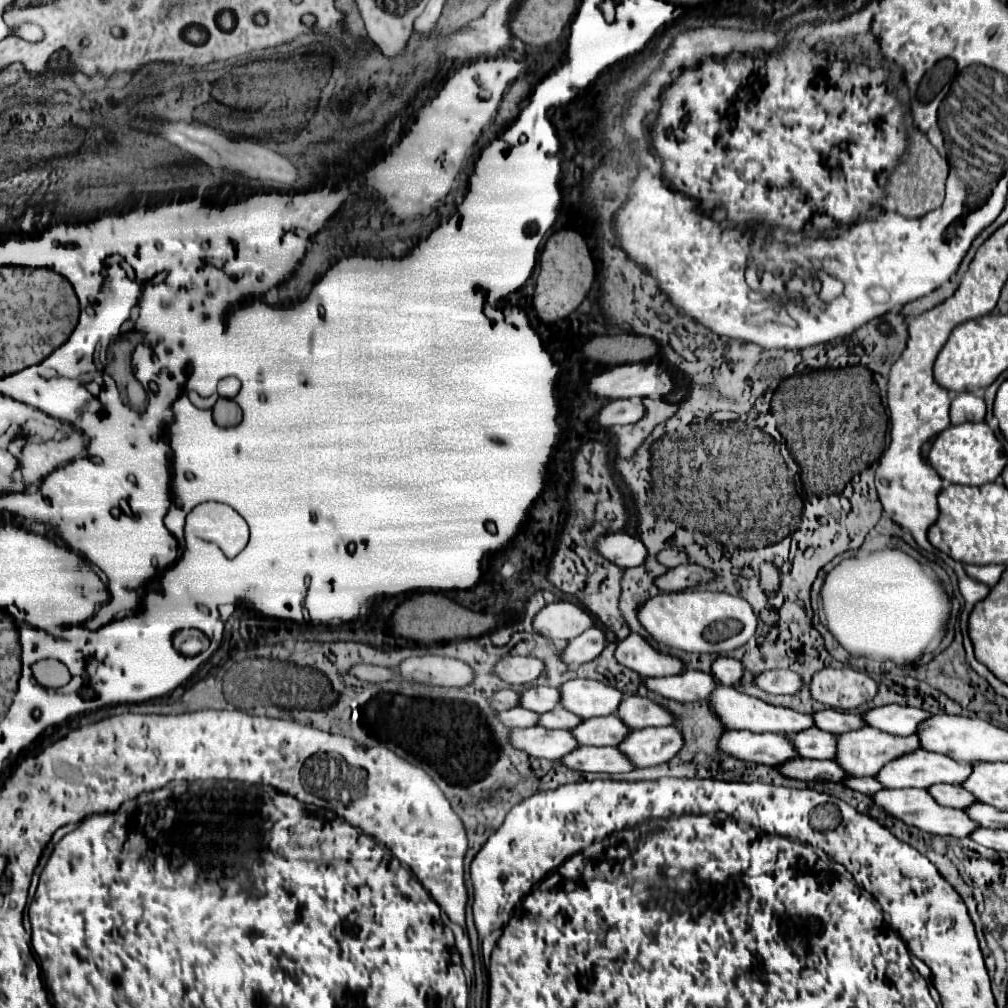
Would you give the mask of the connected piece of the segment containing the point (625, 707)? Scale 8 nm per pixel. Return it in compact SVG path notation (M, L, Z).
M626 696L622 700L622 708L618 708L618 716L626 726L634 730L642 730L648 726L660 728L676 724L676 716L670 710L642 696Z

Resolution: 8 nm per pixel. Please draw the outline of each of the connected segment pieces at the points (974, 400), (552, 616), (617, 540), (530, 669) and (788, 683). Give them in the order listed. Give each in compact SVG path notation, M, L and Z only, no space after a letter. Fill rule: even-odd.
M958 394L952 400L950 408L950 420L952 424L962 424L962 422L982 422L986 416L986 404L982 398L974 394Z
M552 602L552 604L548 604L548 606L534 618L534 630L536 630L538 634L550 638L550 640L560 638L560 640L568 640L568 642L570 642L570 640L574 640L576 636L580 636L580 634L582 634L586 628L590 628L590 626L594 626L592 616L590 616L586 610L582 610L580 606L572 604L572 602Z
M608 534L598 540L598 550L604 558L614 562L620 568L636 568L642 566L648 558L646 546L640 542L640 538L632 534Z
M506 656L496 664L496 674L512 686L526 686L534 682L542 672L544 672L544 662L538 658Z
M768 670L756 678L758 688L768 694L788 694L794 696L802 690L802 678L792 670Z

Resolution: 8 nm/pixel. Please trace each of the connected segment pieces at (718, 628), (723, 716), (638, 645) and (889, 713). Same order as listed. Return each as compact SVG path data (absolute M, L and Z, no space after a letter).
M708 590L658 594L642 606L638 616L642 626L658 644L686 652L728 652L740 648L756 634L758 628L758 618L744 598Z
M718 686L712 696L710 696L710 706L714 708L714 712L720 716L720 720L726 724L726 728L730 730L750 730L750 732L776 732L776 734L788 734L794 736L802 730L814 728L814 718L810 714L800 714L796 710L788 710L788 708L780 708L780 706L772 706L766 704L758 698L752 698L748 694L738 692L736 688L726 688L726 686Z
M630 634L618 644L616 660L644 678L678 676L686 670L686 664L680 658L666 652L658 652L640 634Z
M890 704L882 708L874 708L864 714L866 722L874 728L882 728L884 732L896 734L896 736L910 736L918 732L918 726L932 718L930 712L922 708L910 708L900 704Z

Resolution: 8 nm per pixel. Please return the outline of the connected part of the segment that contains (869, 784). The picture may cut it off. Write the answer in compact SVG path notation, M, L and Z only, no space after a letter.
M850 776L850 780L844 780L844 784L848 788L852 788L852 790L858 790L862 794L868 794L868 796L874 796L876 792L880 792L884 788L876 778L870 780L870 778L854 778L854 776Z

